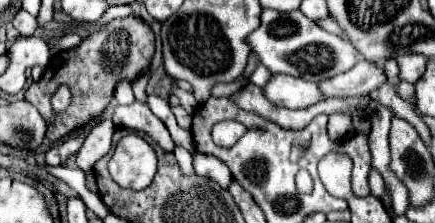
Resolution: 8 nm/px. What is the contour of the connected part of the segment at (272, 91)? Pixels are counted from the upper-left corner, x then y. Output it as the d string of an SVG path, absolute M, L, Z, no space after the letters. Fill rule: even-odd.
M274 74L272 80L262 90L270 102L286 108L296 108L296 110L328 100L328 96L320 92L316 82L308 82L286 74Z

